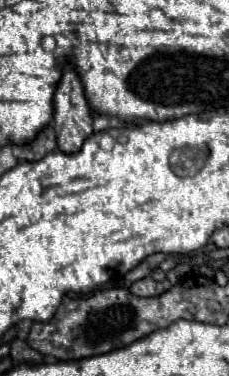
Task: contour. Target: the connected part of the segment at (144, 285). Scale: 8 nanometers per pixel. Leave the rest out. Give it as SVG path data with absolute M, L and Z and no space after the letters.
M143 277L143 279L135 281L129 289L137 297L155 297L159 293L159 283L153 281L151 277Z

